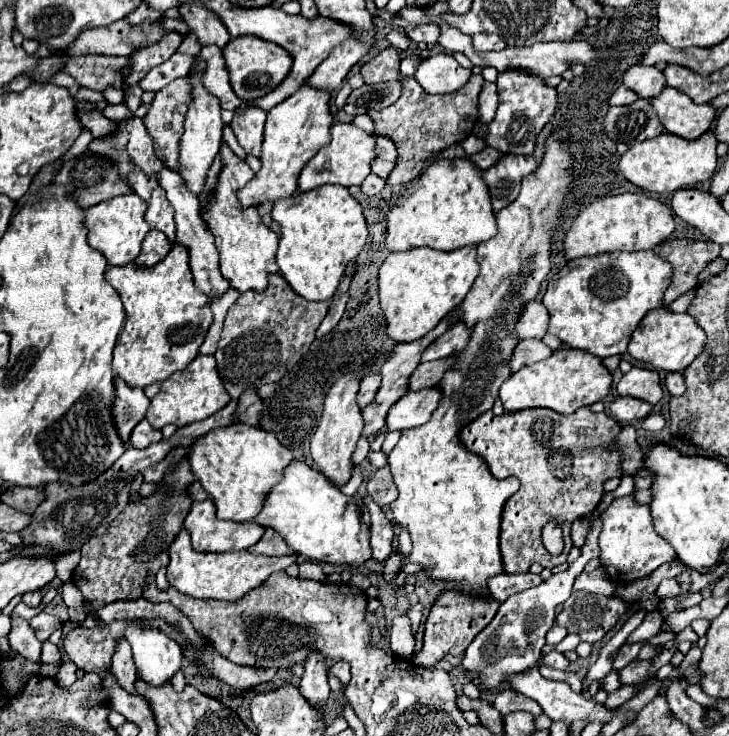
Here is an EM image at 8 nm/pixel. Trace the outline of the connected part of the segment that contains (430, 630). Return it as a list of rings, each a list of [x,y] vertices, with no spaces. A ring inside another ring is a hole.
[[[457,591],[443,593],[431,607],[431,613],[425,623],[423,649],[413,655],[413,661],[419,667],[433,667],[445,655],[461,657],[463,649],[467,649],[467,645],[471,643],[471,637],[475,637],[475,633],[479,633],[479,629],[483,629],[483,625],[487,625],[491,617],[495,617],[495,609],[499,609],[499,603],[495,599],[471,597],[471,595],[463,595]]]

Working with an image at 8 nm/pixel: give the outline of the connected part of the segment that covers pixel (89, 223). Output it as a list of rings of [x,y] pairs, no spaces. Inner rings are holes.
[[[119,195],[107,201],[101,201],[99,205],[93,205],[85,211],[85,227],[87,227],[87,241],[93,249],[103,253],[109,261],[109,265],[129,265],[137,259],[141,241],[149,231],[149,225],[145,221],[145,203],[139,195]]]

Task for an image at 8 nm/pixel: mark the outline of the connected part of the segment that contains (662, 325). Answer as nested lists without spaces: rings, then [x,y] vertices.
[[[659,307],[649,311],[633,331],[631,343],[629,343],[629,355],[635,361],[647,363],[653,369],[663,371],[683,371],[701,351],[705,345],[705,333],[695,323],[689,313],[673,313],[667,307]]]

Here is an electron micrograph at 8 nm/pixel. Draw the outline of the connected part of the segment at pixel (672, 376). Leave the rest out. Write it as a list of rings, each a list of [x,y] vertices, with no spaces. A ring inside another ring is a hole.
[[[667,373],[665,385],[667,385],[667,389],[669,389],[671,395],[683,395],[683,393],[685,393],[683,373]]]

